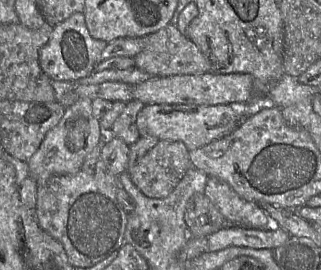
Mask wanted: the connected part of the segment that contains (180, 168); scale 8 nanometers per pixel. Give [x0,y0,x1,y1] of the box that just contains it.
[126,140,190,199]

